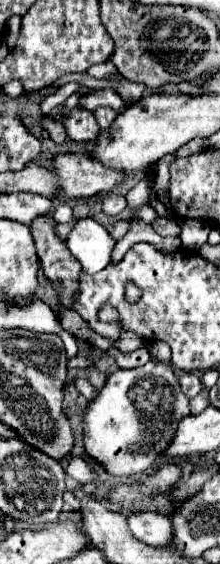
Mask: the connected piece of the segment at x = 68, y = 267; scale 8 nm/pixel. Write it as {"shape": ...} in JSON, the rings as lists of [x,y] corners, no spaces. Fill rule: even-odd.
{"shape":[[[34,219],[30,225],[34,241],[36,241],[36,251],[42,263],[42,269],[46,277],[54,281],[56,293],[62,297],[62,303],[66,307],[72,307],[72,295],[78,289],[78,275],[82,271],[80,263],[66,251],[64,243],[56,239],[54,235],[54,225],[56,221],[50,219]]]}

